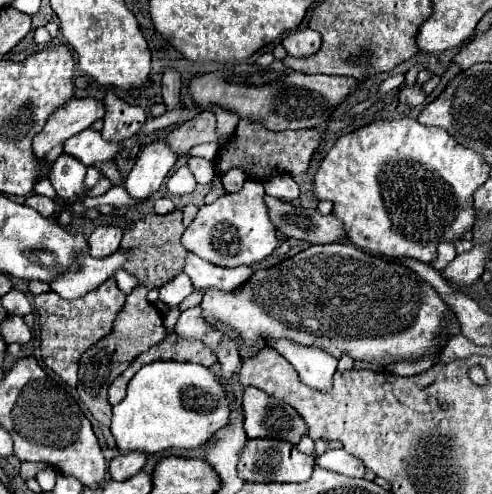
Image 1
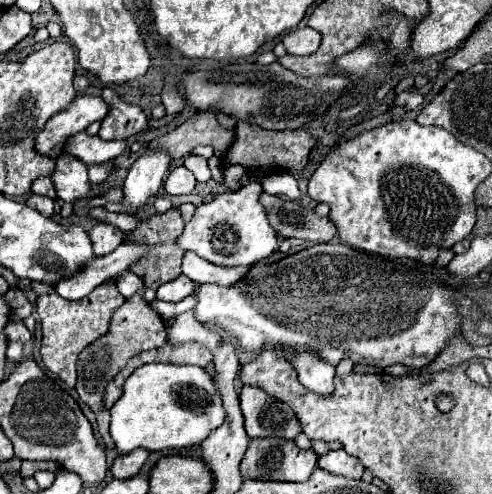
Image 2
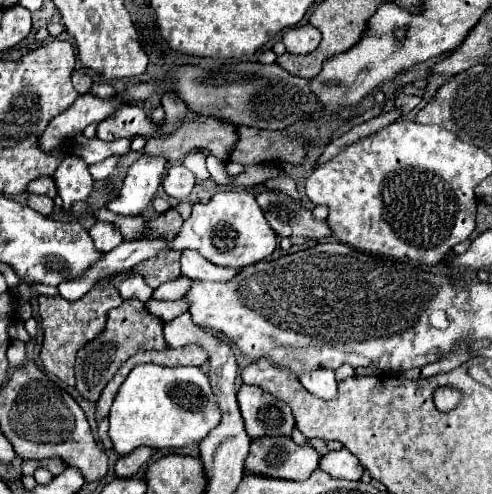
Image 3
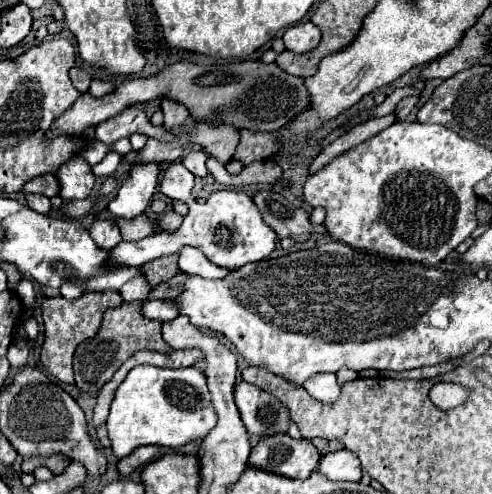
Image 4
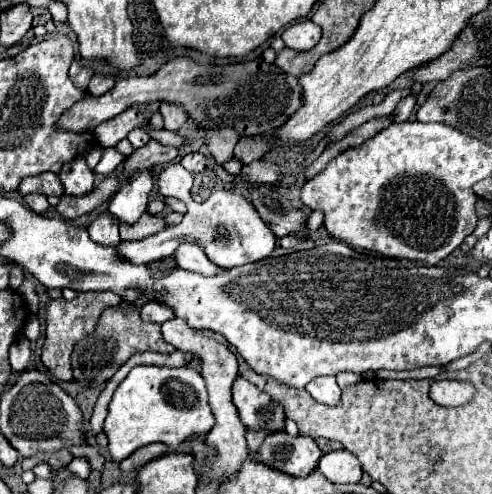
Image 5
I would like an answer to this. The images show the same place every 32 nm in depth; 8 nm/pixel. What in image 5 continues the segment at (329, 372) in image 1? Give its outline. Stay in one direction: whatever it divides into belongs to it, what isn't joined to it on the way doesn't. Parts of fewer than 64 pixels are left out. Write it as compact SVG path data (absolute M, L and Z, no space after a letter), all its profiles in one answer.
M320 376L320 378L312 380L312 382L306 386L306 390L310 392L310 396L312 396L316 402L322 402L322 404L328 404L328 406L340 404L342 390L338 388L334 376Z

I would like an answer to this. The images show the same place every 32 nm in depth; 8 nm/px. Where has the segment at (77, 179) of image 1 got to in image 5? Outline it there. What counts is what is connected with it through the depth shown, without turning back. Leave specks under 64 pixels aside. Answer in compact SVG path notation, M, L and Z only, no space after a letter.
M76 158L60 170L60 180L70 196L82 196L94 188L95 176L84 158Z

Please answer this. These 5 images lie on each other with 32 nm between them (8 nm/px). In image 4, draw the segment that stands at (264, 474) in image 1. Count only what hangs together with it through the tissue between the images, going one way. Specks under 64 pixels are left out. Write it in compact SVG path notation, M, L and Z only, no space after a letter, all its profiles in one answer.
M288 434L264 436L248 462L268 472L276 472L288 478L308 478L318 468L320 452L308 438L294 440Z

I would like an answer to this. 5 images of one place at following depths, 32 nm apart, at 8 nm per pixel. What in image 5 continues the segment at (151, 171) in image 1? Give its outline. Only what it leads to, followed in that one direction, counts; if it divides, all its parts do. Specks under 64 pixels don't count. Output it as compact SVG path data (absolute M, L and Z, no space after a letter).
M150 170L136 172L128 186L122 186L110 200L108 210L124 224L136 224L138 218L146 212L148 194L154 188L154 178Z

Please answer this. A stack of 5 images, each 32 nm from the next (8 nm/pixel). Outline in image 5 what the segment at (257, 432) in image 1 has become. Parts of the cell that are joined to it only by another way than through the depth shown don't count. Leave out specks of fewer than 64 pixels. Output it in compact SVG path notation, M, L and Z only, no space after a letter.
M238 376L232 386L232 402L240 414L240 420L248 428L268 428L268 432L284 430L286 414L280 404L260 392L254 384Z

